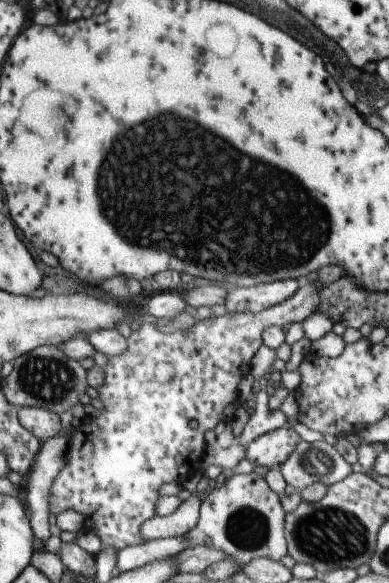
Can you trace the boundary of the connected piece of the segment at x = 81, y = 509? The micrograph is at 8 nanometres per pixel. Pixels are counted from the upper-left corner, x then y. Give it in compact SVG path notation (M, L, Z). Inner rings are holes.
M308 282L303 287L298 288L293 296L290 296L287 300L276 304L275 306L260 310L259 312L235 312L226 313L223 316L213 316L207 314L204 311L202 316L196 323L188 330L176 330L170 328L167 325L160 328L157 325L152 325L151 323L142 323L140 328L131 331L129 337L126 338L126 347L123 354L119 356L107 357L107 364L102 366L103 370L103 384L99 386L99 400L103 404L101 410L95 411L95 416L90 422L82 422L76 431L71 432L67 437L67 448L65 449L64 465L61 470L57 472L57 476L54 478L53 484L51 484L50 493L48 494L49 512L53 516L57 516L59 512L63 510L75 510L77 514L83 516L84 523L82 524L82 529L85 531L91 531L101 542L100 548L115 548L115 552L119 552L122 548L126 546L135 546L143 542L143 538L139 536L138 529L141 528L141 524L145 523L145 520L155 517L155 502L159 494L157 490L167 484L167 482L176 482L181 484L181 482L189 476L189 474L194 473L196 470L201 470L201 460L204 456L204 450L207 447L206 443L203 441L203 434L207 430L213 430L213 426L217 422L229 422L233 421L235 416L235 409L238 405L237 396L237 384L239 380L243 378L249 372L249 360L251 356L255 354L255 351L259 346L261 346L261 334L265 328L268 326L282 326L286 327L291 323L300 323L305 320L307 316L315 312L317 304L319 304L319 296L317 296L317 289L311 282ZM190 419L197 422L197 428L193 429L187 425Z

